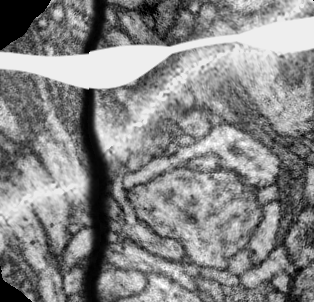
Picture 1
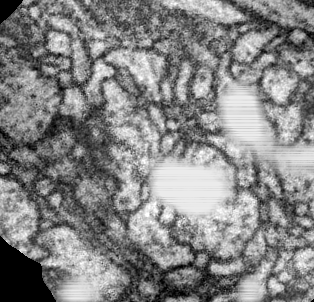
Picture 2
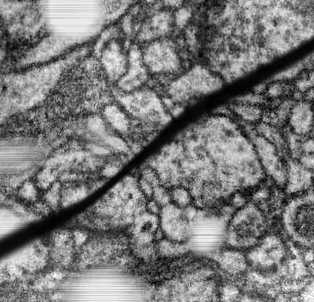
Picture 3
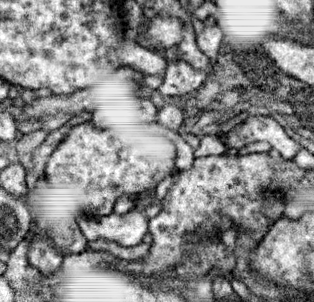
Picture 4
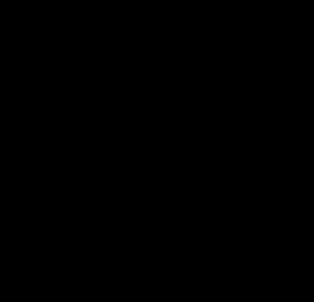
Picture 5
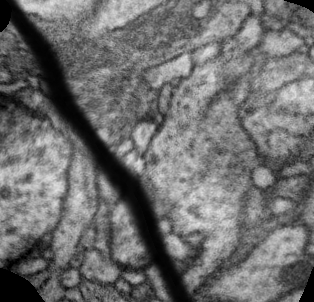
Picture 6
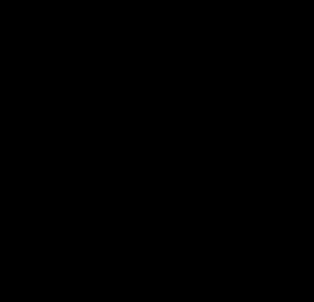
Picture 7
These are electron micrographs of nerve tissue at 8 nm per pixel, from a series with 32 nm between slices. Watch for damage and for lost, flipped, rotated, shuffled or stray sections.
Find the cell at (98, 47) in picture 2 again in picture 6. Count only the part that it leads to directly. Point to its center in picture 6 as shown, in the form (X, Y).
(203, 54)

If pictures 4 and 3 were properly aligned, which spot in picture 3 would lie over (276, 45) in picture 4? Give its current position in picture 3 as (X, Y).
(48, 73)

